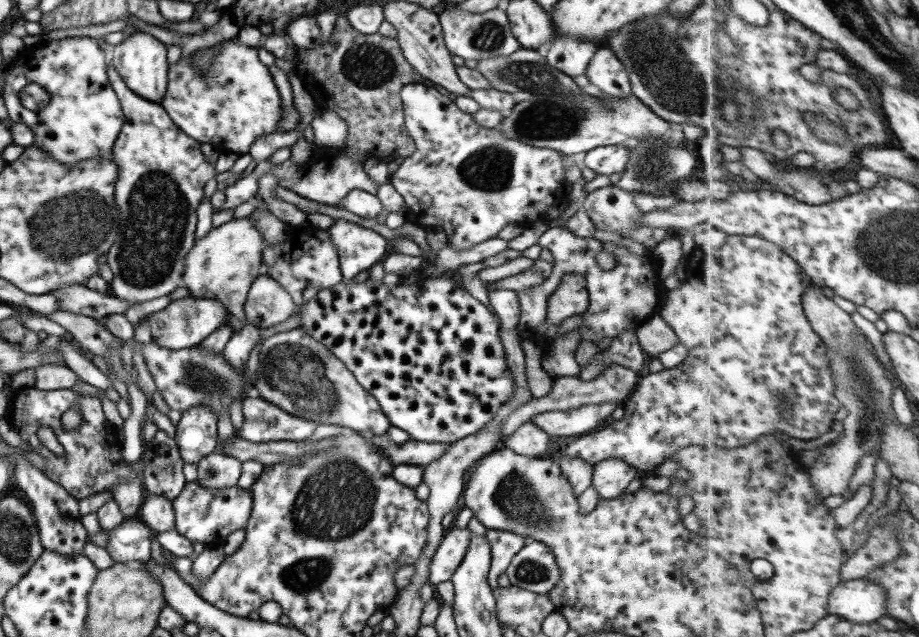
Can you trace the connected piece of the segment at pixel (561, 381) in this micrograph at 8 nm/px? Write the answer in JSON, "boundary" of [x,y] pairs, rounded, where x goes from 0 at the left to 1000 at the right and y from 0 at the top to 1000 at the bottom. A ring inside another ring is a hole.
{"boundary":[[[666,573],[655,582],[649,593],[637,598],[629,590],[617,590],[604,593],[601,611],[594,623],[579,623],[572,636],[567,637],[553,653],[546,666],[546,678],[543,684],[544,694],[548,694],[552,684],[558,681],[564,670],[572,664],[575,658],[583,650],[596,645],[618,645],[627,642],[634,636],[653,636],[657,633],[670,633],[677,636],[690,615],[692,604],[695,601],[696,589],[691,581],[686,581],[680,575]]]}

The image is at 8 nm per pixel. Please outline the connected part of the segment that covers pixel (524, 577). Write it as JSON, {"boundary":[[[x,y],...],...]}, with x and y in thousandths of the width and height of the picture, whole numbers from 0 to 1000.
{"boundary":[[[580,849],[559,871],[550,900],[557,920],[585,932],[595,932],[608,912],[608,889],[603,863],[596,856]]]}

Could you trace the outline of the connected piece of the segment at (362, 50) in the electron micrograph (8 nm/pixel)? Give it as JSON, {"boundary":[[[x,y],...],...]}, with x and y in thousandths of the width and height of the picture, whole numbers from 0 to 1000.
{"boundary":[[[375,25],[366,30],[359,63],[332,78],[322,105],[346,171],[360,173],[378,192],[375,229],[400,239],[418,256],[427,254],[429,248],[445,246],[453,235],[450,218],[441,199],[437,137],[455,130],[472,137],[481,149],[487,148],[482,135],[459,121],[446,104],[432,61],[413,52],[394,53],[381,41]]]}

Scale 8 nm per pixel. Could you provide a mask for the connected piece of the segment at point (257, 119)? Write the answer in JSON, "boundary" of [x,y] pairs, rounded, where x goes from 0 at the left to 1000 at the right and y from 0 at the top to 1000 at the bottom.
{"boundary":[[[259,58],[252,60],[247,60],[246,63],[239,63],[236,66],[236,69],[232,69],[232,72],[225,72],[225,75],[219,75],[220,77],[226,77],[229,74],[233,74],[236,78],[236,88],[234,88],[234,94],[232,94],[232,100],[229,100],[229,108],[226,108],[226,115],[215,115],[215,108],[211,108],[211,100],[210,100],[210,85],[205,85],[205,88],[200,89],[198,88],[197,93],[195,93],[192,99],[187,99],[184,104],[183,110],[183,132],[182,132],[182,143],[178,152],[178,157],[174,160],[174,165],[178,168],[178,173],[185,181],[185,185],[205,212],[207,217],[210,217],[211,220],[214,220],[217,224],[223,224],[226,223],[226,226],[231,226],[233,231],[235,231],[240,240],[245,240],[247,237],[252,237],[259,242],[266,242],[270,240],[270,235],[272,235],[272,229],[283,217],[283,214],[287,214],[287,210],[294,210],[298,209],[299,204],[301,204],[301,195],[304,193],[304,188],[307,188],[307,181],[309,179],[308,170],[307,170],[307,152],[305,151],[303,137],[300,135],[300,130],[298,129],[298,119],[292,111],[292,104],[289,100],[285,100],[282,93],[282,85],[281,85],[281,74],[270,74],[269,71],[263,71],[263,68],[260,68]]]}

